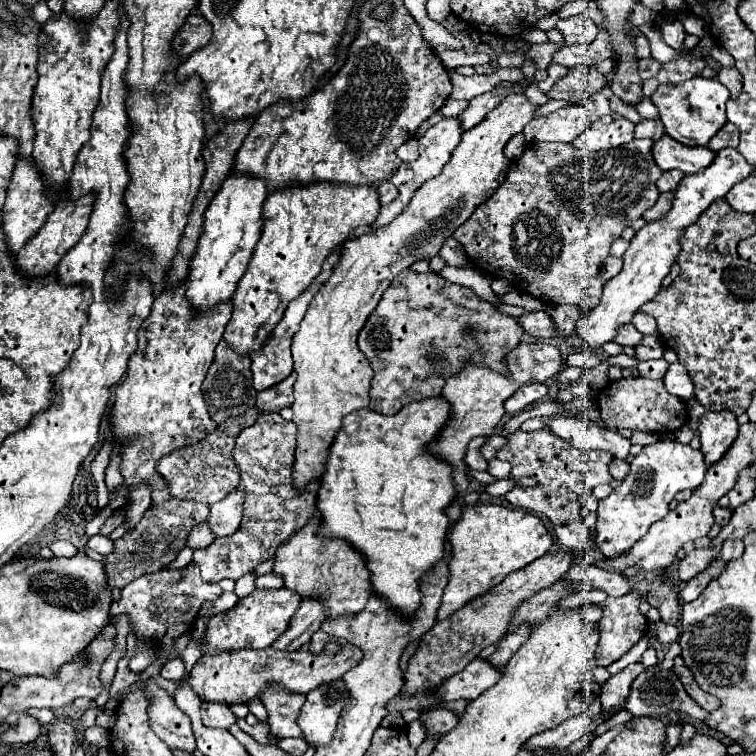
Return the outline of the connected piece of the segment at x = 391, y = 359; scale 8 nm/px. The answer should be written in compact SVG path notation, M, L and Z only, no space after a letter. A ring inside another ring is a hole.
M411 269L403 271L383 293L377 309L359 333L359 349L365 353L375 373L371 381L371 407L373 411L383 411L383 415L395 415L401 411L401 407L413 401L439 397L445 381L457 375L467 363L509 375L505 357L513 347L521 343L521 337L523 329L517 325L515 317L507 317L495 311L491 303L479 299L471 289L449 283L433 271L425 275L413 273Z

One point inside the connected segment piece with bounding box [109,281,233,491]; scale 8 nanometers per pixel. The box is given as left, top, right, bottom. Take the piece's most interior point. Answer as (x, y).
(160, 407)

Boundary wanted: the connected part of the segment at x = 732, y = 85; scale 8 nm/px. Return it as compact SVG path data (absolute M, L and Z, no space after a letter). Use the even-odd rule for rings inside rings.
M721 67L719 75L717 75L717 81L723 83L731 91L733 99L737 97L737 93L741 93L743 83L741 83L741 73L737 71L737 67Z

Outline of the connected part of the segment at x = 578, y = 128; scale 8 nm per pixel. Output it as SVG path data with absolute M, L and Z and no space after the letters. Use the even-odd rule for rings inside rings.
M583 105L559 109L547 117L535 117L523 129L525 141L563 141L573 143L577 135L593 125L593 115Z

